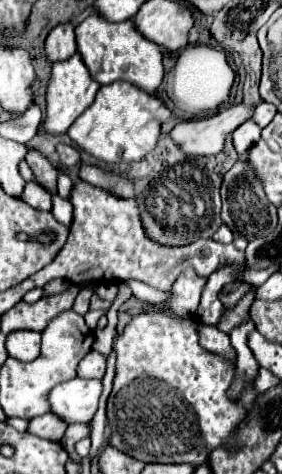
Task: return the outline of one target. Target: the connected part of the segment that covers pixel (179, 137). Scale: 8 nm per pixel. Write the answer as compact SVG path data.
M237 103L227 109L219 109L213 117L181 121L169 133L173 141L189 155L215 155L223 149L223 141L241 123L253 117L255 105Z

